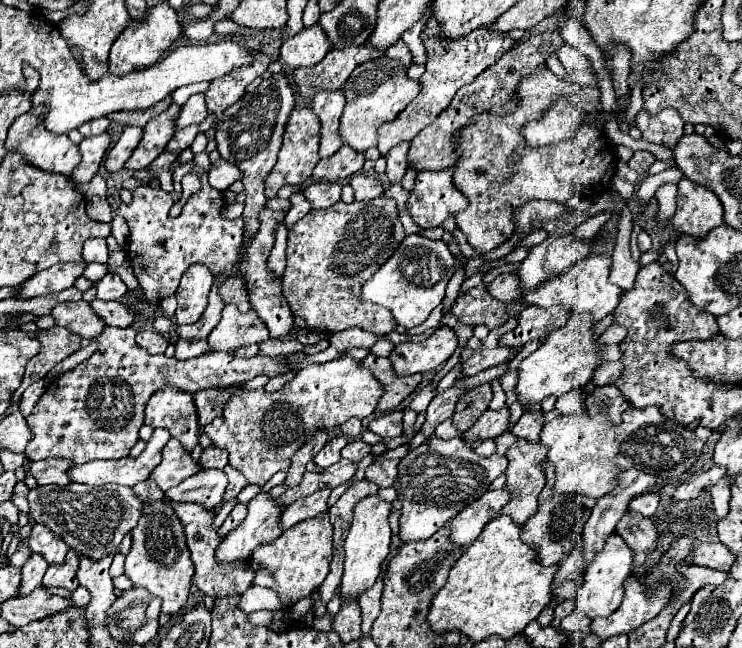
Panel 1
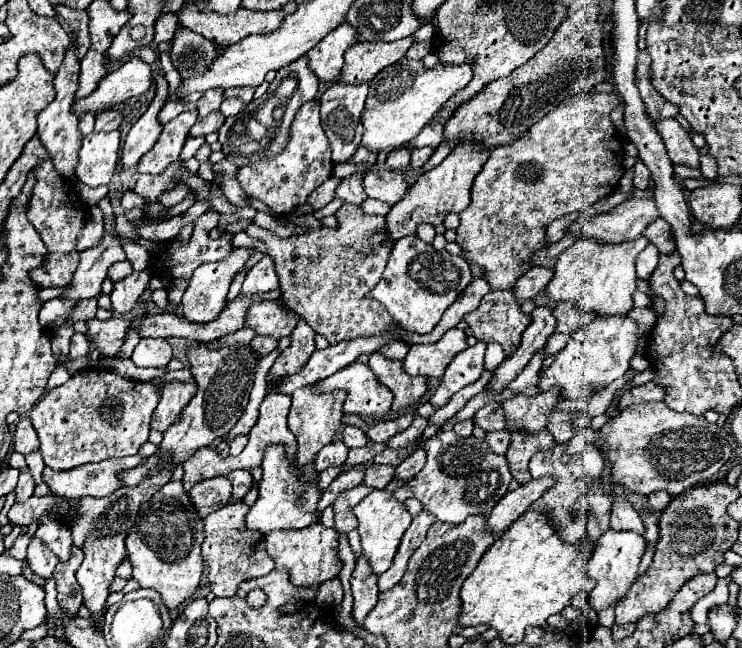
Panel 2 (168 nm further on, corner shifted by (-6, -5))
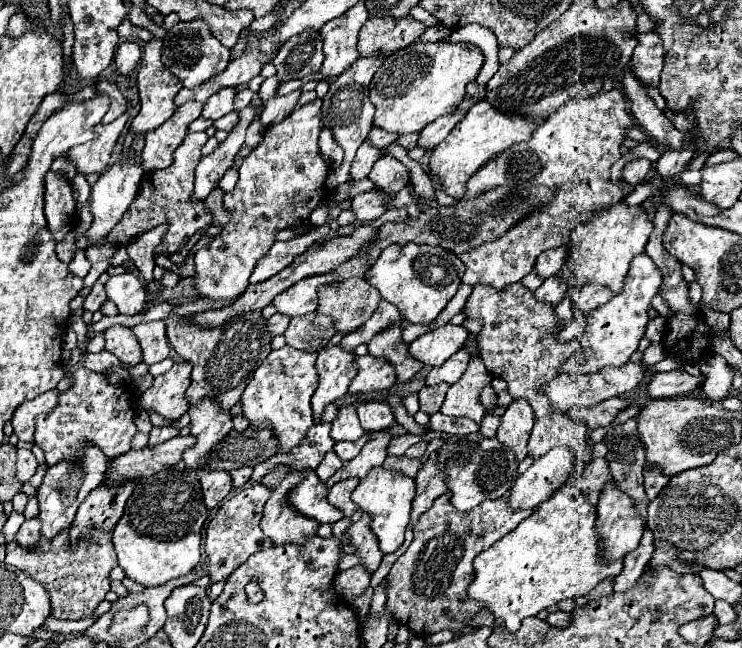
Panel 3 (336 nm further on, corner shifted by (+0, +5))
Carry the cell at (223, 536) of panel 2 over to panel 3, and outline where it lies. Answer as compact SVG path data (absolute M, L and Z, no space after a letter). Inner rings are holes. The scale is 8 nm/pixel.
M265 484L249 486L249 488L241 490L239 494L235 494L233 498L229 498L219 508L215 518L209 522L207 534L205 534L205 552L209 556L209 574L211 574L213 582L227 580L229 574L235 568L239 568L253 552L273 546L271 538L267 538L263 534L263 530L259 528L259 522L263 516L263 506L269 500L269 496L271 496L271 490Z

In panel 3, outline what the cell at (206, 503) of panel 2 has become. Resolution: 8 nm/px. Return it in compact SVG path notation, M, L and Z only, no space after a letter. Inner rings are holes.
M203 472L199 482L203 486L203 500L209 510L215 508L219 502L223 502L233 490L229 472Z

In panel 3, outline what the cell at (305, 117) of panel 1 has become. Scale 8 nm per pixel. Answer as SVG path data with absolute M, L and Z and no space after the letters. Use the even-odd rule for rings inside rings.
M313 100L279 124L269 126L259 146L243 160L237 186L223 198L231 222L221 226L221 234L195 252L197 274L191 280L203 298L229 300L241 296L249 286L253 268L275 244L275 234L309 220L311 212L323 202L329 166L317 146L321 128L321 100Z

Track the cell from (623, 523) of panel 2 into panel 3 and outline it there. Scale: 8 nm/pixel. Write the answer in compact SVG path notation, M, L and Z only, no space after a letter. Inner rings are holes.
M595 458L591 460L581 474L573 476L571 480L575 486L579 486L587 496L589 500L595 504L599 500L599 494L603 490L603 484L605 482L611 482L611 472L609 472L609 466L605 462L605 458Z

